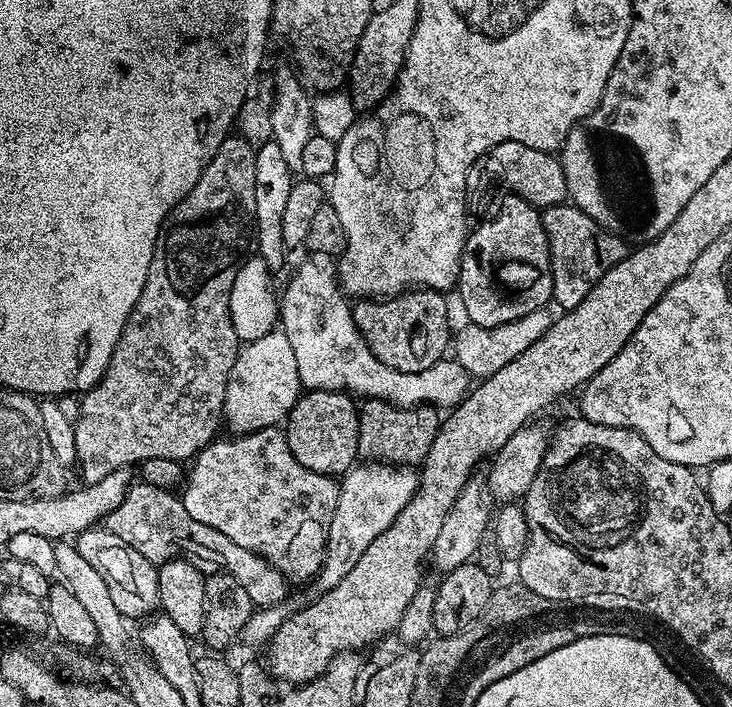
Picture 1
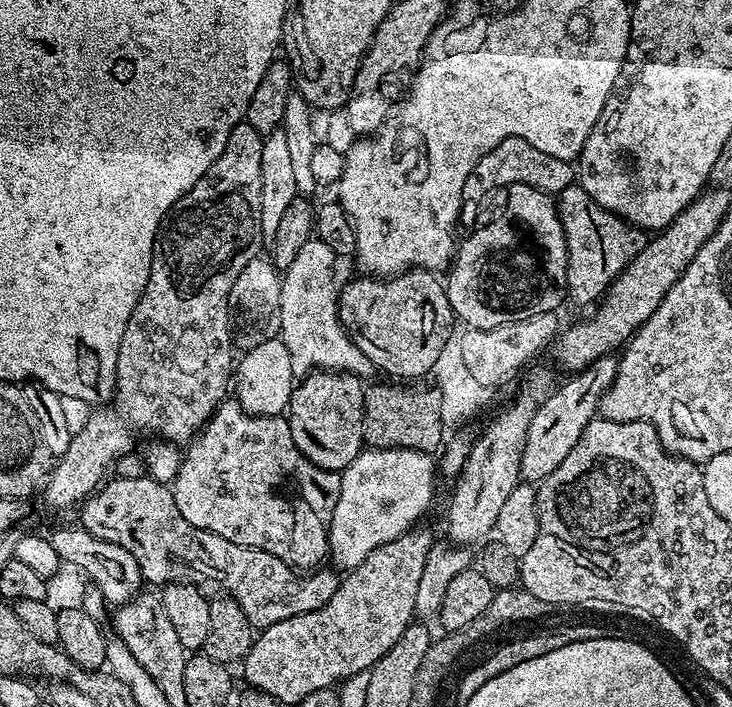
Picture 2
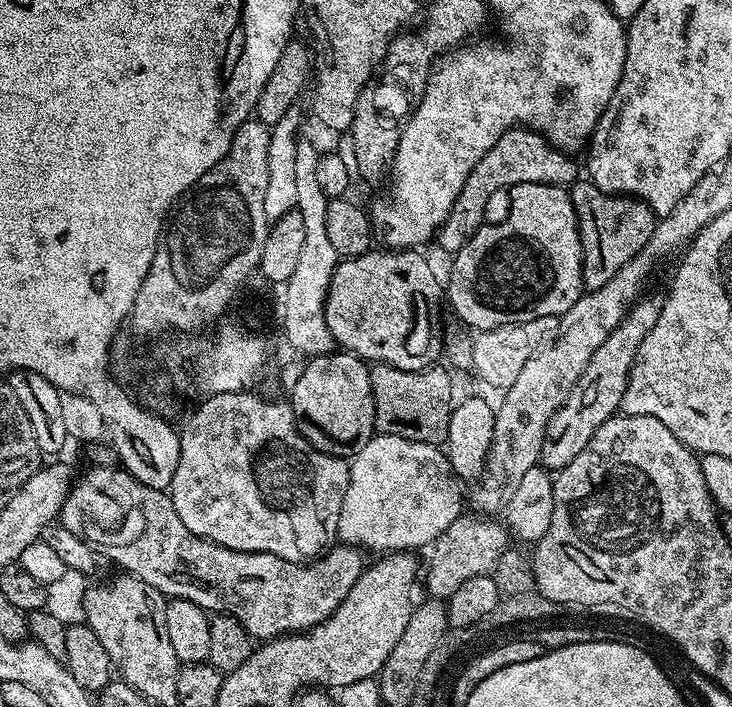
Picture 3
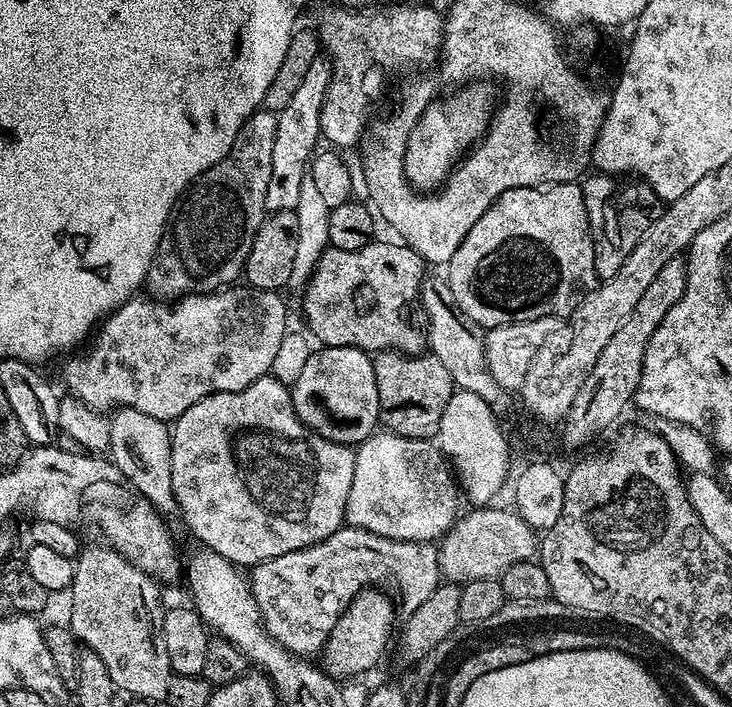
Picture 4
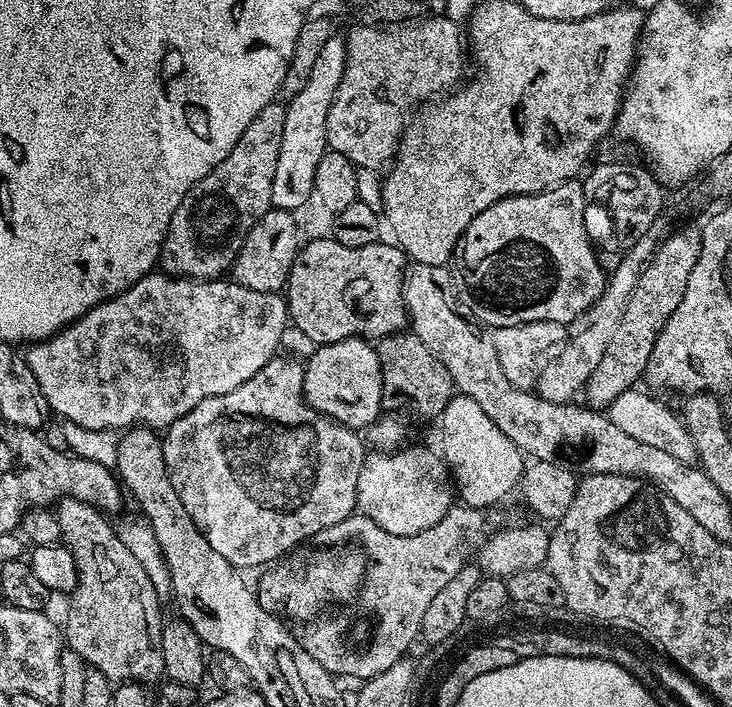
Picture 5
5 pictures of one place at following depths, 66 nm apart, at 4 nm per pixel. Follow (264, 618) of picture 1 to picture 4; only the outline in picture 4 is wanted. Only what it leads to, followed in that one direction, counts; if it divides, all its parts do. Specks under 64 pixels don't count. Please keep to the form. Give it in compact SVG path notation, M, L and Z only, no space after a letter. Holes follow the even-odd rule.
M390 431L375 432L355 451L354 479L347 498L345 521L354 528L366 529L394 541L431 543L441 539L460 514L460 488L448 460L440 448L429 440L408 439Z

